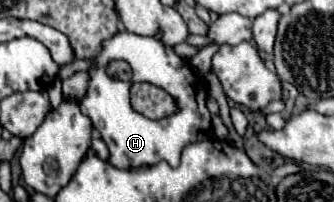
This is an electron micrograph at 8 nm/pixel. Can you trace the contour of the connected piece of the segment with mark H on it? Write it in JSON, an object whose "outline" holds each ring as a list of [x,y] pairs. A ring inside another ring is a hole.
{"outline":[[[127,30],[107,38],[99,54],[91,58],[89,84],[85,96],[79,100],[81,112],[91,120],[93,128],[105,140],[111,156],[109,162],[117,168],[139,168],[153,166],[161,160],[169,162],[173,168],[179,166],[179,156],[185,144],[199,140],[211,128],[211,112],[207,110],[207,90],[203,76],[195,74],[191,64],[179,58],[173,46],[165,46],[161,32],[155,36],[139,36]],[[111,60],[125,60],[133,68],[133,80],[147,80],[179,100],[179,114],[163,120],[149,120],[143,114],[135,112],[129,104],[129,82],[111,80],[105,74],[105,66]]]}

